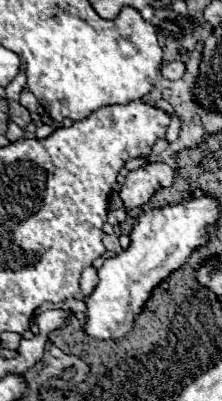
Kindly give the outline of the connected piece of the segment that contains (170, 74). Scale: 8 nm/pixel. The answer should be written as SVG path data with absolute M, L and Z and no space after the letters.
M168 62L162 66L162 76L168 80L180 80L186 72L186 66L182 62Z

